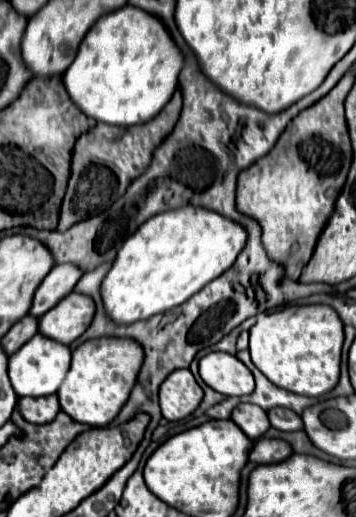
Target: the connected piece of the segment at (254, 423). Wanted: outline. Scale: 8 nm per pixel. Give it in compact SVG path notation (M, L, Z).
M238 404L232 412L232 420L250 440L258 440L270 428L266 412L254 404Z

